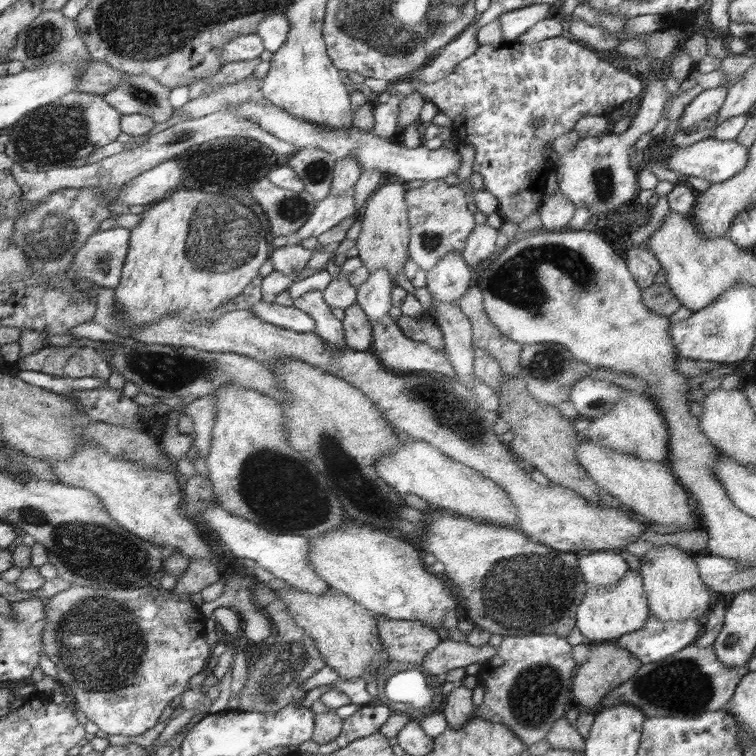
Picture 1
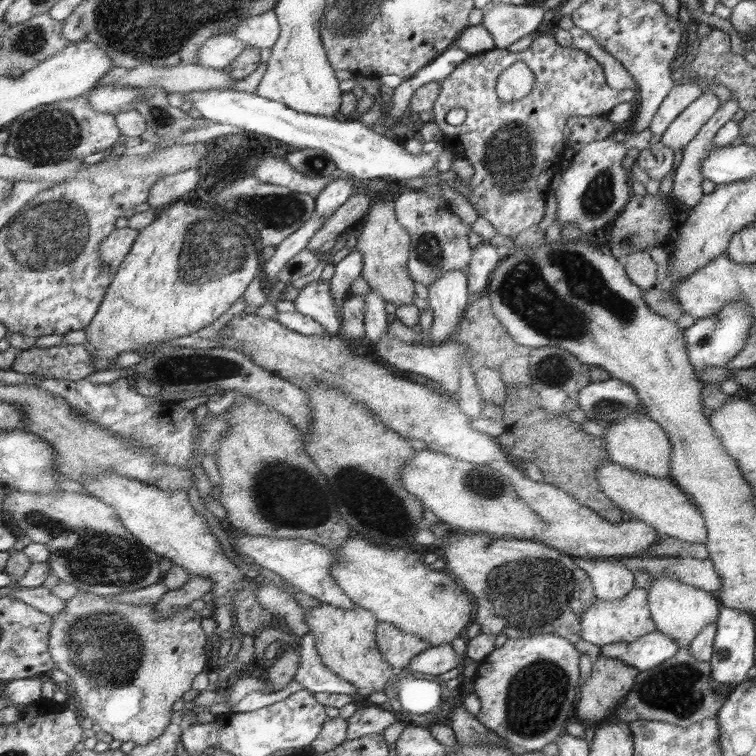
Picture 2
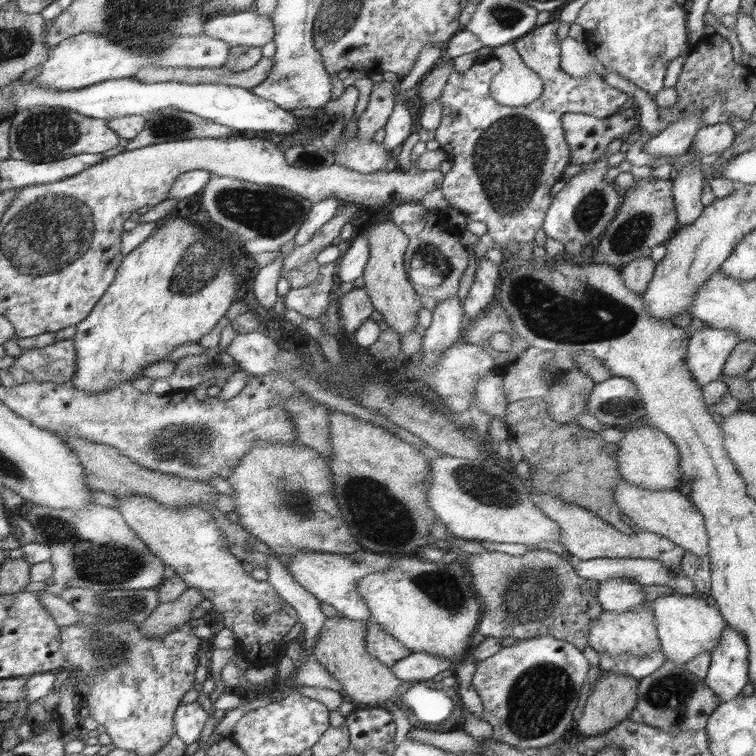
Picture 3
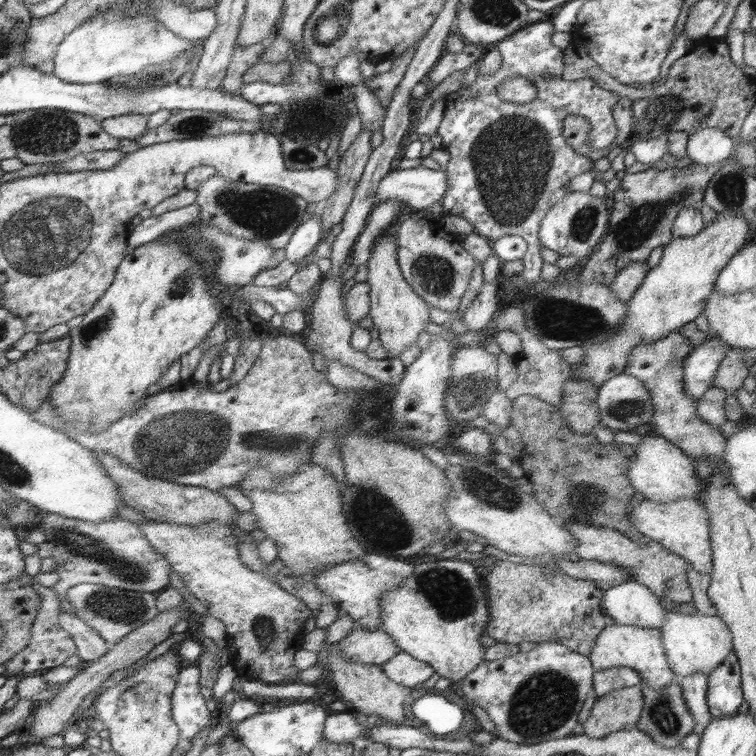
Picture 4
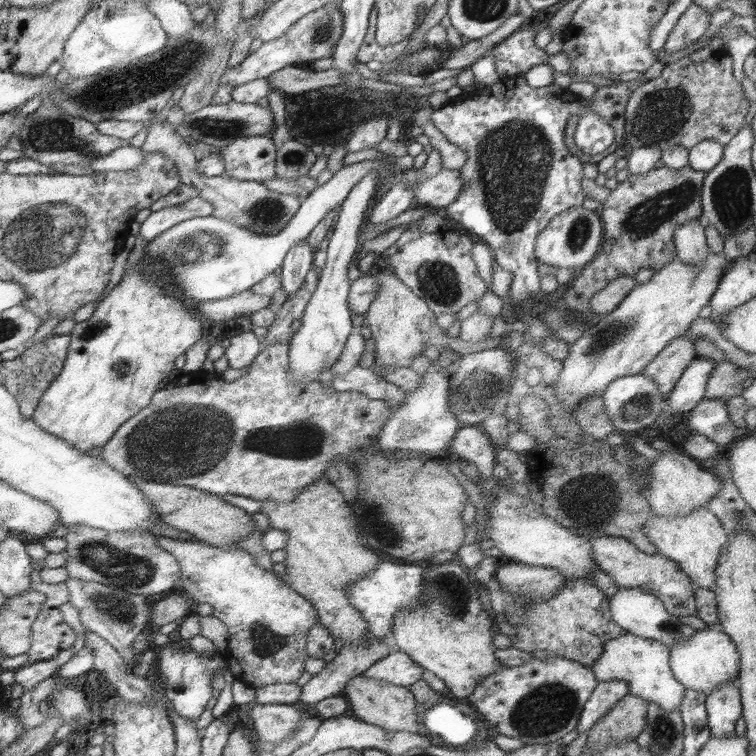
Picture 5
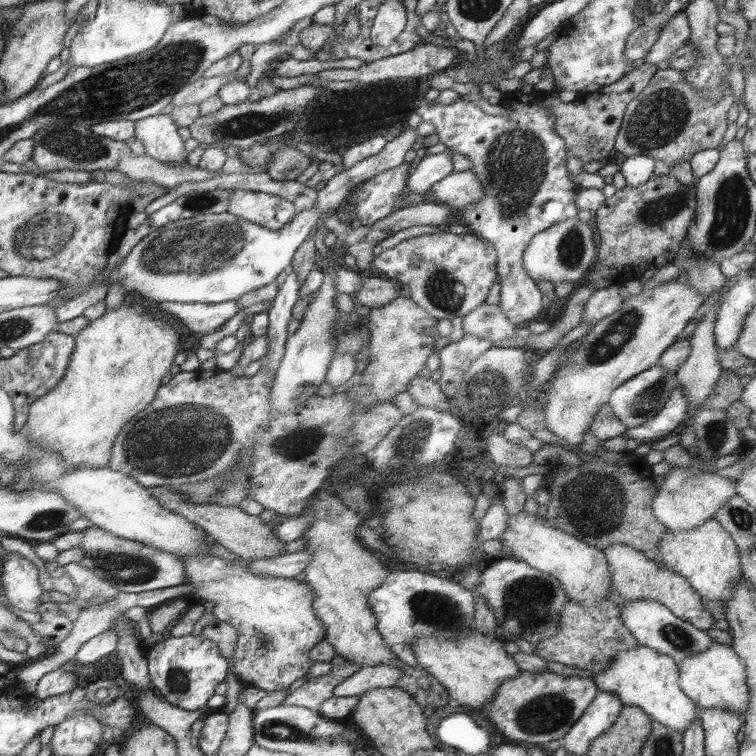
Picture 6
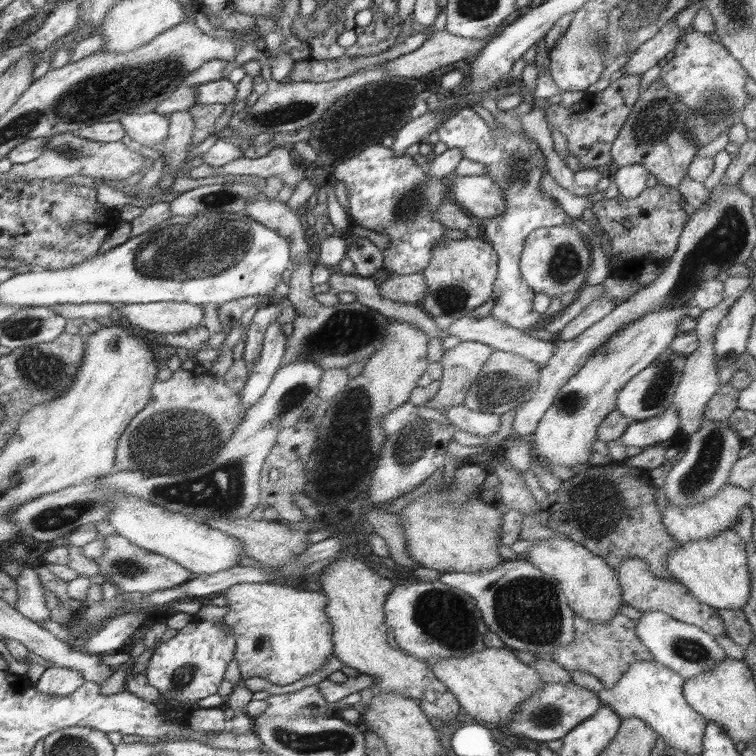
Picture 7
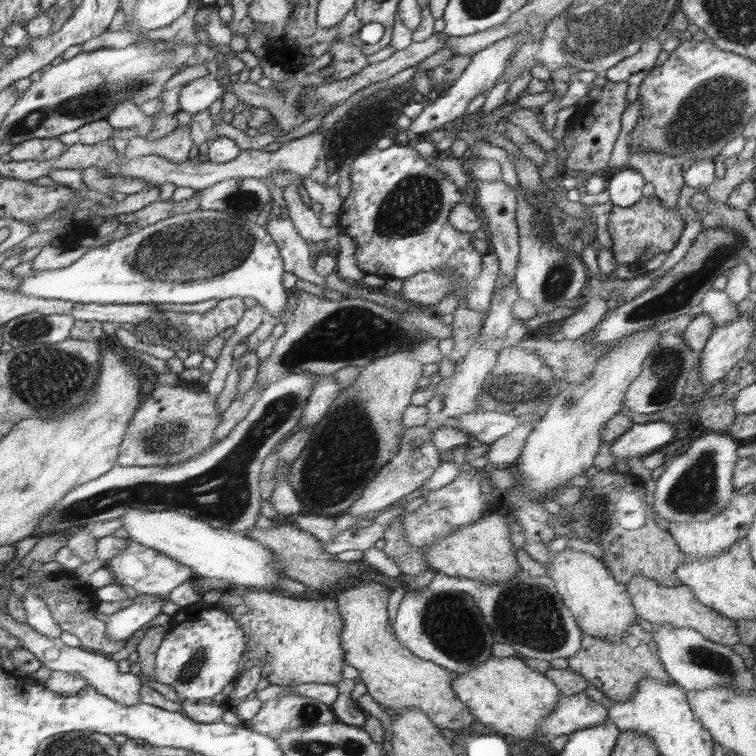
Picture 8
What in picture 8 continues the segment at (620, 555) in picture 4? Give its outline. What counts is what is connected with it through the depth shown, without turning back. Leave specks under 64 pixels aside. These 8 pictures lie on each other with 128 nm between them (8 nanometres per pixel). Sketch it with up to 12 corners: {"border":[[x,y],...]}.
{"border":[[639,574],[626,587],[636,616],[653,627],[699,631],[740,643],[734,621],[700,603],[689,586]]}

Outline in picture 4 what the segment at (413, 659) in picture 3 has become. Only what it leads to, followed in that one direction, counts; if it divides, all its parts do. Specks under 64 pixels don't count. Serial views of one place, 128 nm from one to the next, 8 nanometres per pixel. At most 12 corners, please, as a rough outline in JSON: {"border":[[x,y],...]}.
{"border":[[403,651],[383,665],[384,674],[408,688],[436,672]]}

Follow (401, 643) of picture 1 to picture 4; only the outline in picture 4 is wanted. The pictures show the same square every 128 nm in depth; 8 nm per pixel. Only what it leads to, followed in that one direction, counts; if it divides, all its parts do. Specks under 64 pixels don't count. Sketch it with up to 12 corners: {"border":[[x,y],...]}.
{"border":[[356,626],[340,644],[343,656],[383,666],[400,652],[382,629]]}

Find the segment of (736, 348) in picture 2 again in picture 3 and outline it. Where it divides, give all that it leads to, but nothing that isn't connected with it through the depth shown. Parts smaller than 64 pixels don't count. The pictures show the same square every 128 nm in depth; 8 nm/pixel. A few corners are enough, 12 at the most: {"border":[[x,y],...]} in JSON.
{"border":[[706,326],[690,334],[687,365],[706,385],[742,340]]}

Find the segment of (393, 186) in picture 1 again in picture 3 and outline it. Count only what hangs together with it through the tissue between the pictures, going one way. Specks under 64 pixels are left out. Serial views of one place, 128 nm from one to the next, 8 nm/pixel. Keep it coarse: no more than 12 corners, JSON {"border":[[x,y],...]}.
{"border":[[372,221],[364,288],[404,336],[422,308],[406,278],[410,239],[395,222]]}

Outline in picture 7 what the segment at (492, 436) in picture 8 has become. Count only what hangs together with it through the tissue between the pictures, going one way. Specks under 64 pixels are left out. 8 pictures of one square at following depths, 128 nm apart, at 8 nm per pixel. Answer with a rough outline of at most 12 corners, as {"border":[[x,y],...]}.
{"border":[[464,405],[444,415],[458,429],[490,437],[500,428],[498,414]]}

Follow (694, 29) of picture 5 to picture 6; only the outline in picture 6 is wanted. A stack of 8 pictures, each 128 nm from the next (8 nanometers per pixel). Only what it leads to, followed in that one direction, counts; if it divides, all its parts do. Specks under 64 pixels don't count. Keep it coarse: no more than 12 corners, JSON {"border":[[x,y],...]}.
{"border":[[685,12],[676,13],[644,60],[658,64],[673,57],[690,36]]}

